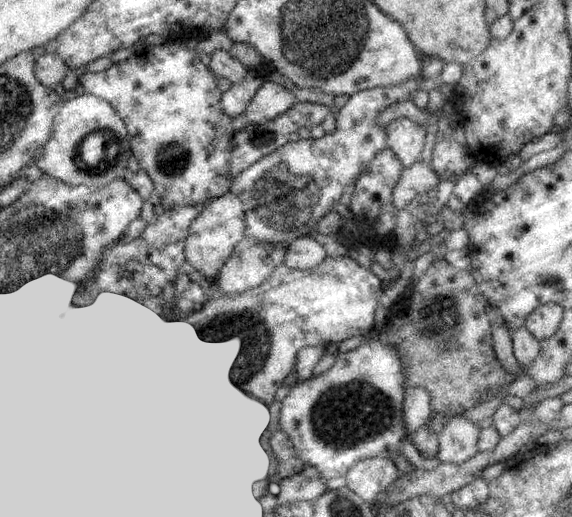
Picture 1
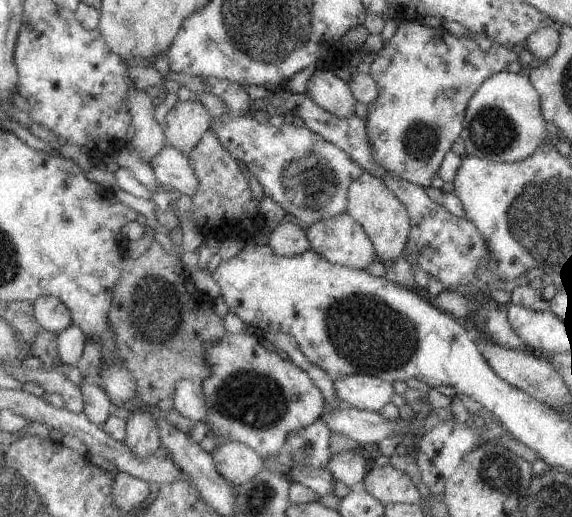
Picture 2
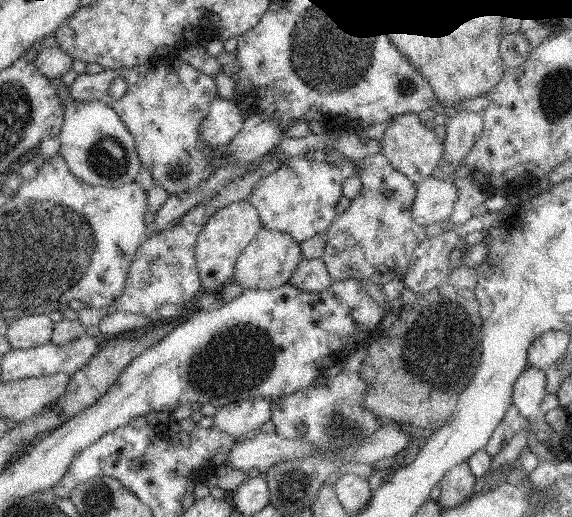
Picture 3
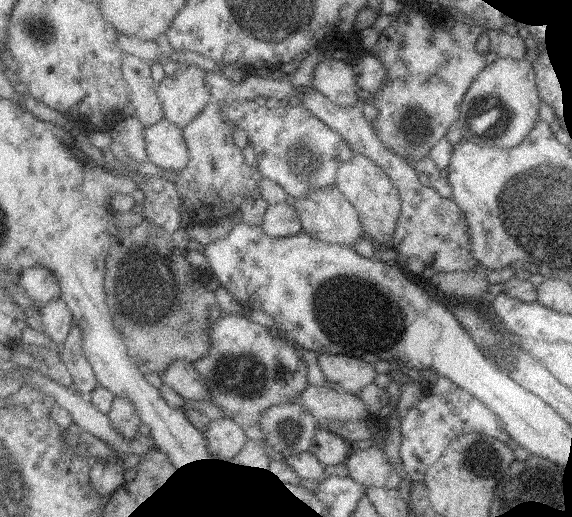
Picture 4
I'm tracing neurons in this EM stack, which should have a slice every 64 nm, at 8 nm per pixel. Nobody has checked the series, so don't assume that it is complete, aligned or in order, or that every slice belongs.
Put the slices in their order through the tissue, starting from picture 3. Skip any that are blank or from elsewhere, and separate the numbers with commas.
3, 4, 2, 1

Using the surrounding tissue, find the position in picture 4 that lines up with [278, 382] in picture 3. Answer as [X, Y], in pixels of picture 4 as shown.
[307, 331]

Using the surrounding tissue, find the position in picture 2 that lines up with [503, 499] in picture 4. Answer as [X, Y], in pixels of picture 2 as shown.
[521, 510]

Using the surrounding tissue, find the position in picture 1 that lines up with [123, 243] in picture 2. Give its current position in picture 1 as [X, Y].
[473, 252]

